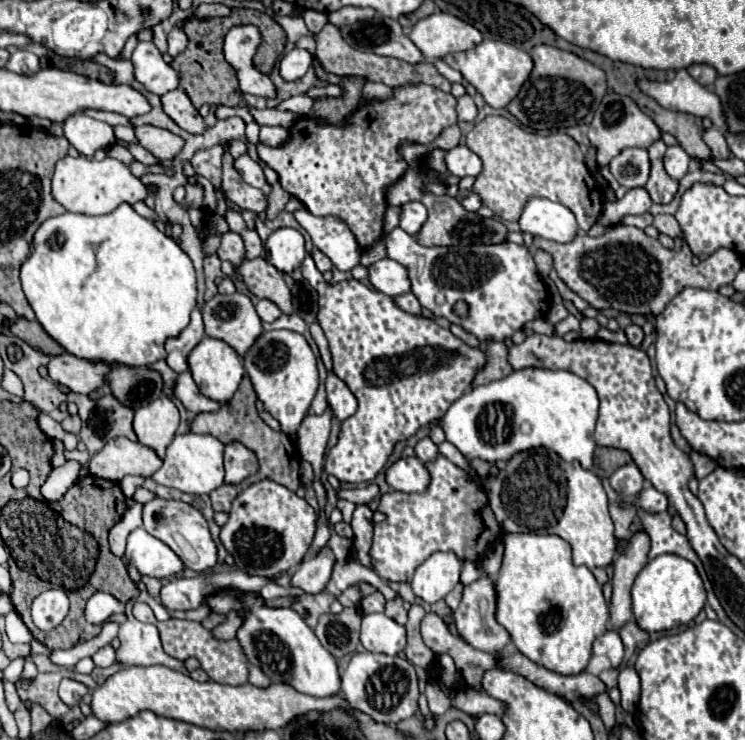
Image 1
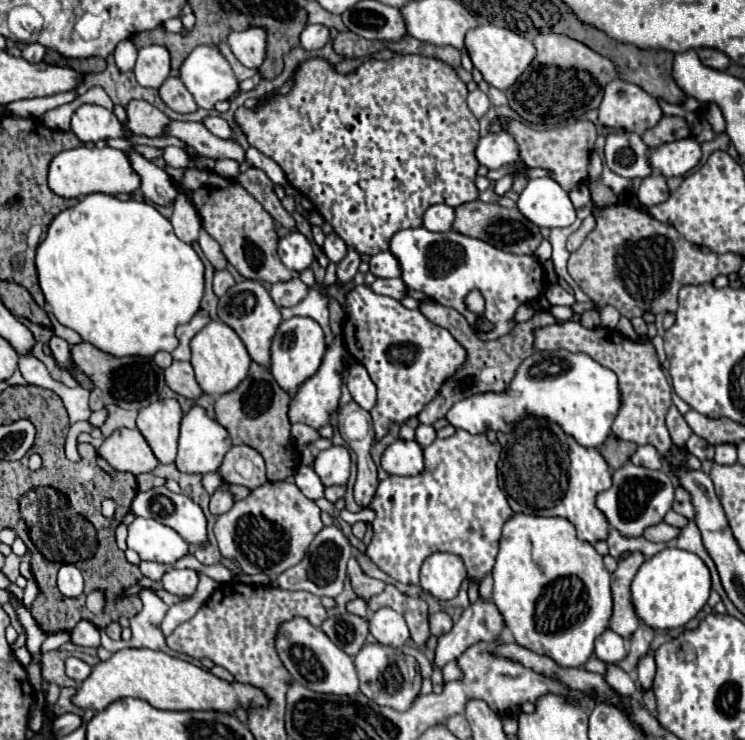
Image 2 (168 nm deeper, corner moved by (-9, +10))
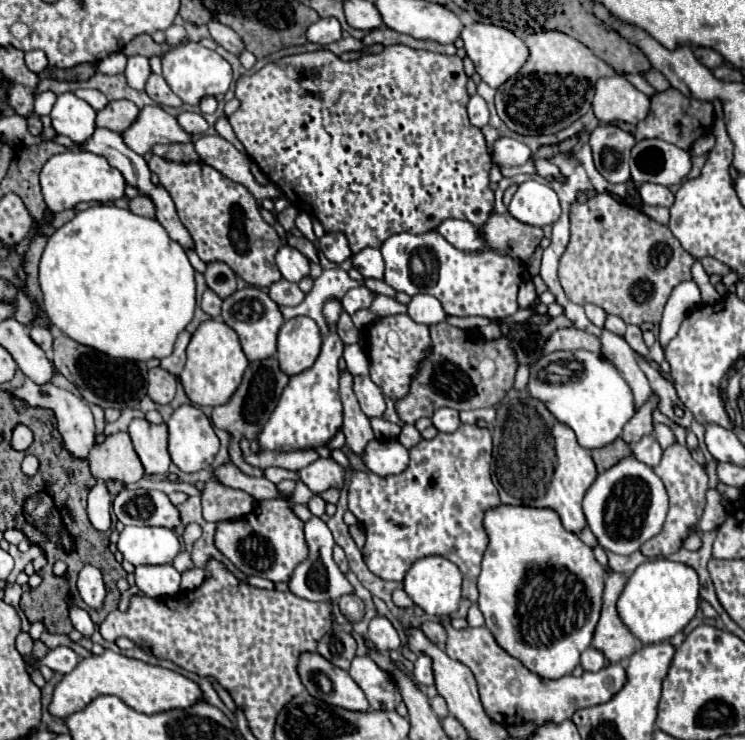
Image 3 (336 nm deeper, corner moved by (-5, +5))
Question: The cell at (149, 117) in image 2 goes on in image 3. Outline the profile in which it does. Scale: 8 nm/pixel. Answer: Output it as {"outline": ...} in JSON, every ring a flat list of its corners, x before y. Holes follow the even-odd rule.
{"outline":[[129,100,109,102,105,110,97,112,97,126,123,134,139,116,139,108]]}

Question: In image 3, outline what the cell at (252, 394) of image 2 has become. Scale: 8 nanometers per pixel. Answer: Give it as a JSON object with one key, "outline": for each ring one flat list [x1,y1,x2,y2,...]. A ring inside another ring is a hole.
{"outline":[[267,358,267,360,259,360,259,362,251,362,249,368,245,370,245,376,243,376,243,382,241,386,235,390,235,394,229,398,229,402,213,408,213,424,225,432,229,432,231,436,231,442,229,442,229,458,235,466,239,466,243,472,247,474,253,474,253,476,263,476,263,470,261,468,255,468,251,466,249,462,245,462,243,458,243,450,239,446,241,438,247,438,249,440,249,446,251,446,251,452,253,454,259,454,261,452,261,446,259,446,259,434,261,434,261,428,267,424,271,412,275,410,285,386,289,382,289,376,287,374,281,374,281,370,277,368,277,360,275,358]]}

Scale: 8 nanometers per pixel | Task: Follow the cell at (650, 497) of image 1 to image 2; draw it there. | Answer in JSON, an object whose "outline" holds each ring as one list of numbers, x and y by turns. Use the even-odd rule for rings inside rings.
{"outline":[[631,461,621,469,613,471,613,485,607,491,597,495,597,509,605,515,611,529,617,529,623,537,641,537,643,531,651,525,663,521,665,513,673,505,673,481,665,471,645,469,641,465,633,465]]}

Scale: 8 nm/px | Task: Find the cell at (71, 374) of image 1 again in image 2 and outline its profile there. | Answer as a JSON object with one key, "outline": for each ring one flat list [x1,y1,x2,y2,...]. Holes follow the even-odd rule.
{"outline":[[53,335,51,339,49,339,49,347,51,347,51,351,53,351,53,357,55,357,55,361,57,361,57,365,59,367,63,367,63,369,67,369,69,365,73,365,71,363,71,353,69,353,69,343,67,341,63,341,61,337,57,337,57,335]]}

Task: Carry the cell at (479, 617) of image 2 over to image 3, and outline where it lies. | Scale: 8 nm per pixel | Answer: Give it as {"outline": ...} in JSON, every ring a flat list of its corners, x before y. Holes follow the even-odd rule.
{"outline":[[421,654,417,660,415,660,415,670,413,670,413,676,419,684,423,686,431,686,433,684,433,660,427,656,427,654]]}

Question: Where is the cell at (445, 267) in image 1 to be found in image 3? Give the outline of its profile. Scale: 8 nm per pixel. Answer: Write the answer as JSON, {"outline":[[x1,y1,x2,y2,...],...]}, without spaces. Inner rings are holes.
{"outline":[[435,230,425,232,425,234,393,234,389,240,383,242,381,254,385,260,385,282,393,286,397,292,405,292,409,296,415,294,431,294,435,296,441,304,445,314,449,316,485,316,485,318,507,318,517,312,517,292,519,286,523,284,525,278,525,266,523,262,515,258,505,258,499,256,493,250,479,250,479,252,465,252,455,246,451,246,441,234]]}

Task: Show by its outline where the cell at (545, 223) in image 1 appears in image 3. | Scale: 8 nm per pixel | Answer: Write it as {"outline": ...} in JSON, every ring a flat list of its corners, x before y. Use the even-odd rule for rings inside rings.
{"outline":[[529,180,517,188,517,192,509,204,509,212,511,212,511,216,515,216,517,220,521,220,529,226,543,228,543,226,555,224,559,220,561,206,559,206,559,198,551,186]]}

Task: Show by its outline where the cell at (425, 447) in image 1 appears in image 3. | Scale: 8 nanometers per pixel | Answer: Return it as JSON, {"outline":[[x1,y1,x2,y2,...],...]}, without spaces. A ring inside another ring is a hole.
{"outline":[[409,424,403,426,403,430,401,430,401,434,399,434,399,442,401,442,405,448,413,448,413,446,417,446,421,440,423,440,423,436,421,436,421,432,419,432,415,426,409,426]]}

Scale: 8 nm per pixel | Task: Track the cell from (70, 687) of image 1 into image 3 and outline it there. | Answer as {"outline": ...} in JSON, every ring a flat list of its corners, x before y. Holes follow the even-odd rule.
{"outline":[[59,646,55,650,51,650,45,658,36,661,34,664,26,663,26,671,31,674,35,669,40,666,49,666,53,672,59,672,59,674,69,674,75,666,79,664,79,656,65,648,65,646]]}

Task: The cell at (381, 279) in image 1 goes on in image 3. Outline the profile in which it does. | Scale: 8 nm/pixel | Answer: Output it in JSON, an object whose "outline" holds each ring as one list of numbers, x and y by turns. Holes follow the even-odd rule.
{"outline":[[365,248,359,254,351,256,353,266,363,274,363,278,375,278,375,280,383,280,383,272,385,272,385,264,383,264,383,256,379,250,375,248]]}

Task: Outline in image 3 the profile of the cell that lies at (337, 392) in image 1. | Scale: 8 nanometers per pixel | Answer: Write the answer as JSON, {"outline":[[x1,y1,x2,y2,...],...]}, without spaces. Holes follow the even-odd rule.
{"outline":[[353,376,353,390,359,400,361,410,373,418,383,416,385,412,385,398,381,394,381,388,369,378,369,376]]}

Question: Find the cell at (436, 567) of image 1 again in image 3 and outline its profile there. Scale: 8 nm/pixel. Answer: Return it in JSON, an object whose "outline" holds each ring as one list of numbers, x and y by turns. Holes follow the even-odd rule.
{"outline":[[427,556,417,560,403,578,407,596,421,606,429,616,451,616,461,602,461,572,459,568,441,556]]}

